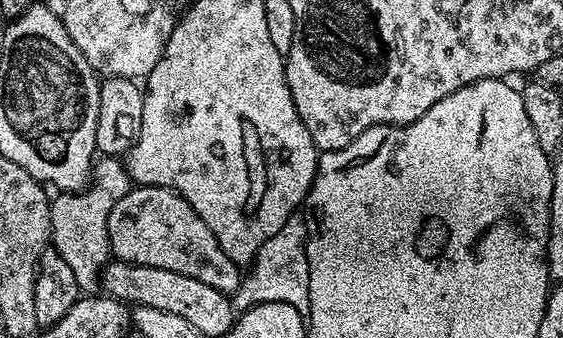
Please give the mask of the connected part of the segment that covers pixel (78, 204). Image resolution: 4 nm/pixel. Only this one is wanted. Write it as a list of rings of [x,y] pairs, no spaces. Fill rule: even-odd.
[[[114,156],[101,157],[93,165],[92,185],[75,192],[62,192],[51,199],[49,214],[51,216],[50,242],[62,260],[74,271],[81,291],[93,293],[99,287],[102,267],[109,261],[111,246],[109,244],[108,218],[114,204],[128,194],[132,181],[127,167],[121,159]]]

